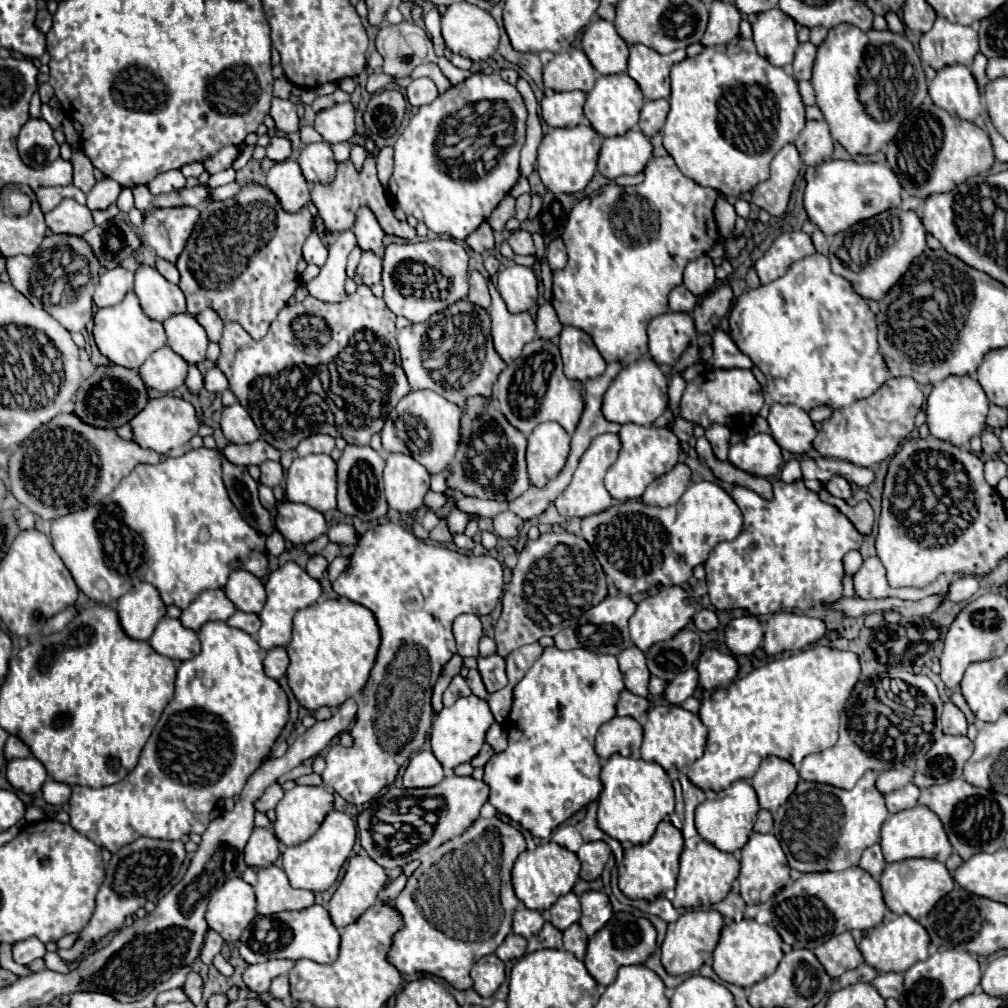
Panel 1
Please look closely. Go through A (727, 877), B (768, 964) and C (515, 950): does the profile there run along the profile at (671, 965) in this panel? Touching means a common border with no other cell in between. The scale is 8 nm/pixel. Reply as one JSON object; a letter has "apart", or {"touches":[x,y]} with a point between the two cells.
{"A":{"touches":[698,910]},"B":{"touches":[716,944]},"C":"apart"}

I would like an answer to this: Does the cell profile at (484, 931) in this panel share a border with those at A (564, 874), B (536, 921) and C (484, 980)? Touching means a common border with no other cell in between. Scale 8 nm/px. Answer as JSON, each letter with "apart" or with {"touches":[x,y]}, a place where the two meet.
{"A":{"touches":[514,892]},"B":{"touches":[512,916]},"C":{"touches":[474,964]}}

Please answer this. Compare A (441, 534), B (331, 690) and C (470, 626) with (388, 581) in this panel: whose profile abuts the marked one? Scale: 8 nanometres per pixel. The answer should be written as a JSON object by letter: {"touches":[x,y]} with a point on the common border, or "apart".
{"A":{"touches":[440,544]},"B":{"touches":[379,636]},"C":{"touches":[454,620]}}

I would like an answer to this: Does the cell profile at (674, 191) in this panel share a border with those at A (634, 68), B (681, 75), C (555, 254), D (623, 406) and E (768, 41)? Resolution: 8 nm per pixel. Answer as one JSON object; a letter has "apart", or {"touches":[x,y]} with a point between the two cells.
{"A":"apart","B":{"touches":[692,179]},"C":{"touches":[567,255]},"D":{"touches":[636,361]},"E":"apart"}

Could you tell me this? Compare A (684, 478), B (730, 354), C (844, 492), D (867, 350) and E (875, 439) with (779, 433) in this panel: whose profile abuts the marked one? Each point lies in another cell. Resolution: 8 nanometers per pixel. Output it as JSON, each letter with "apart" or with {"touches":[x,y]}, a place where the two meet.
{"A":"apart","B":"apart","C":"apart","D":{"touches":[791,403]},"E":{"touches":[813,439]}}

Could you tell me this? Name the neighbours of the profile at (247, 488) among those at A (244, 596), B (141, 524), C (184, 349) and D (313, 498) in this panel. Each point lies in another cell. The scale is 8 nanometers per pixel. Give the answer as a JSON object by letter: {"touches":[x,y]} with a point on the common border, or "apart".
{"A":"apart","B":{"touches":[234,504]},"C":"apart","D":"apart"}

